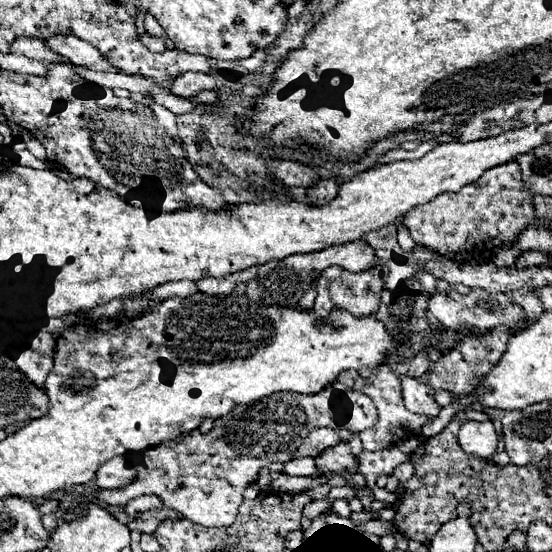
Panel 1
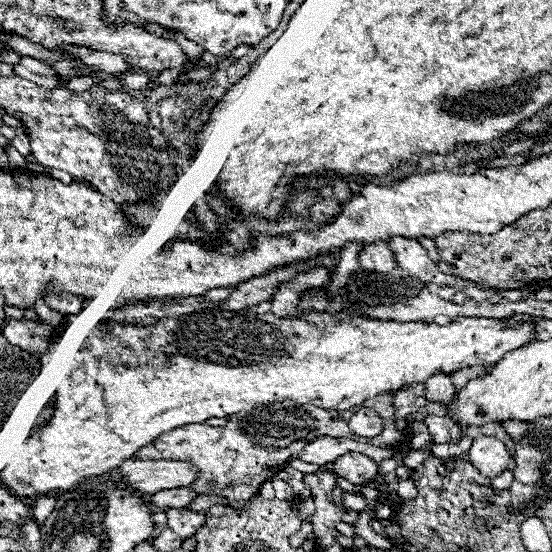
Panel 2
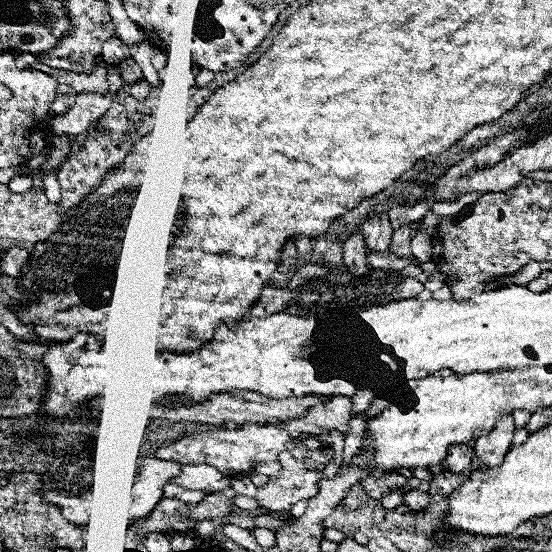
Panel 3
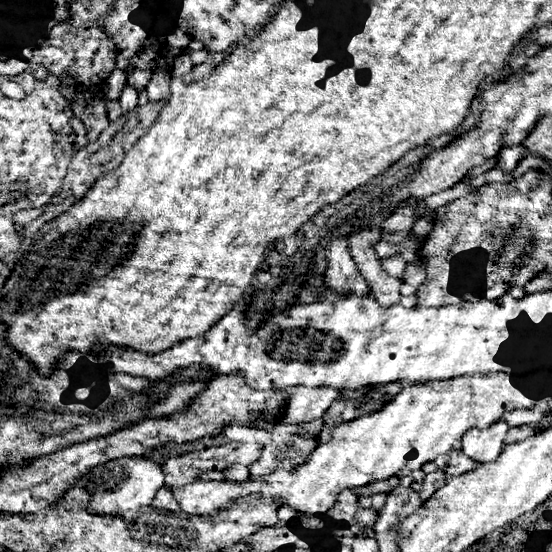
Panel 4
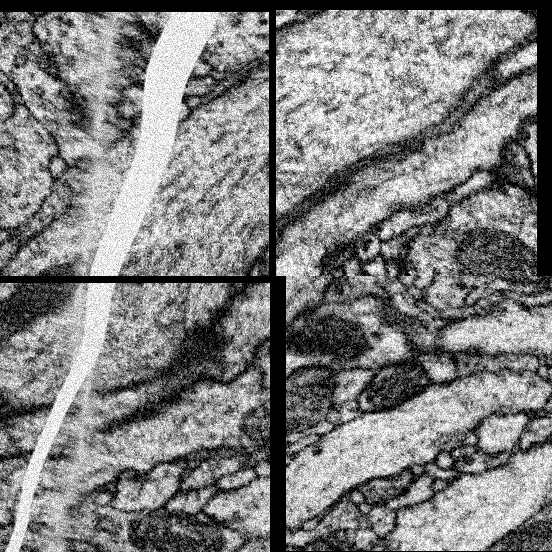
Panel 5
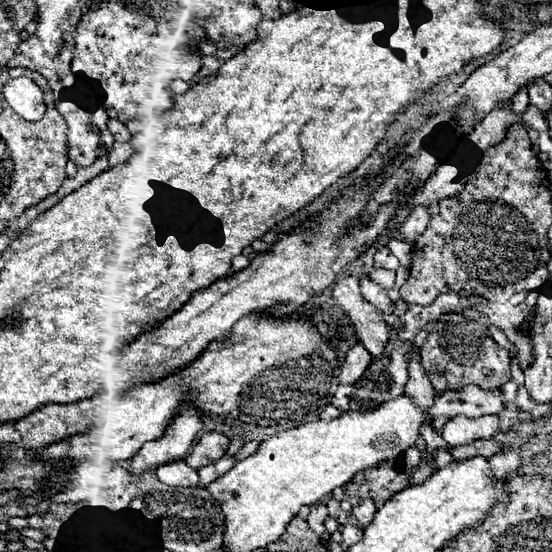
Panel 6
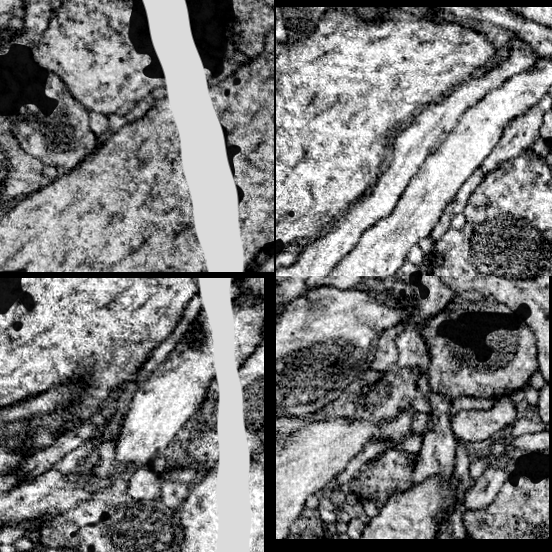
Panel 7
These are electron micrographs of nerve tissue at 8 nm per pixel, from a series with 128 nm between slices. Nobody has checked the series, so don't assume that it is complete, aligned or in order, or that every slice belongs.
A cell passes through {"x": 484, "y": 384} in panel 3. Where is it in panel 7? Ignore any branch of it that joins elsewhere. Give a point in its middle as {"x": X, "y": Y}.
{"x": 258, "y": 508}

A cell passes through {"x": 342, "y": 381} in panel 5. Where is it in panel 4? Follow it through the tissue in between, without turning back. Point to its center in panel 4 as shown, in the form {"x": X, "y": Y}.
{"x": 304, "y": 404}

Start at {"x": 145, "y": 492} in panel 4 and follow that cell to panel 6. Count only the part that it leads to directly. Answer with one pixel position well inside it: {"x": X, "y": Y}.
{"x": 176, "y": 444}

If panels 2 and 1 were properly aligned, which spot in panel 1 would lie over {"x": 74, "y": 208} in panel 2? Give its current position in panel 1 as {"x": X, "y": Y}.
{"x": 69, "y": 205}

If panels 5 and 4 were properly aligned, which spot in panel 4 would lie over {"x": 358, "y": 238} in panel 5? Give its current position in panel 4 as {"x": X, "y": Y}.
{"x": 375, "y": 235}

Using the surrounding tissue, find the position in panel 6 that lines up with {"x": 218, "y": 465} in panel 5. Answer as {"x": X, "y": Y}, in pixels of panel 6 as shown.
{"x": 216, "y": 440}

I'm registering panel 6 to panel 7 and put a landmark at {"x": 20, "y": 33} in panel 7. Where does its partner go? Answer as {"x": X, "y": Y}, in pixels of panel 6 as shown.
{"x": 44, "y": 43}

